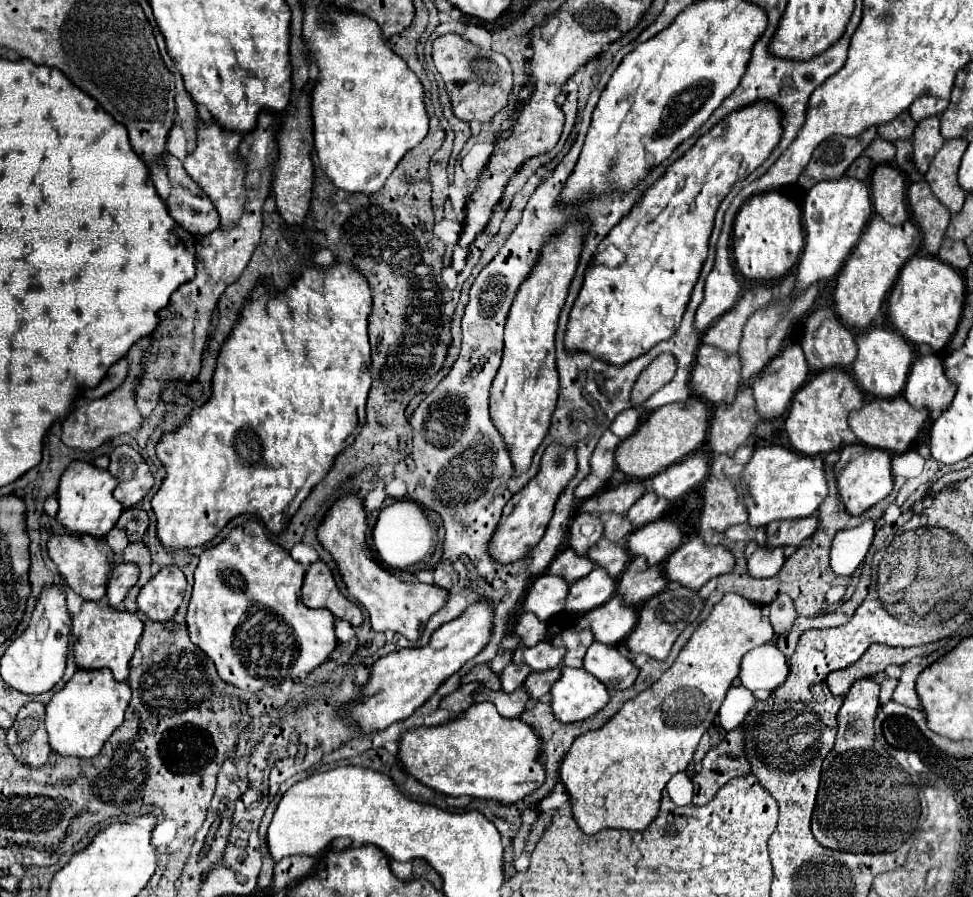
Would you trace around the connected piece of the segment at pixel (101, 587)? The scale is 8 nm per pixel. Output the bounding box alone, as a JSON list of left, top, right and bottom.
[47,535,115,601]

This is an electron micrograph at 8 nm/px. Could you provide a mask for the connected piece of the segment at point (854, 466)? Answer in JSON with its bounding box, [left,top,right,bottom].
[833,445,893,515]

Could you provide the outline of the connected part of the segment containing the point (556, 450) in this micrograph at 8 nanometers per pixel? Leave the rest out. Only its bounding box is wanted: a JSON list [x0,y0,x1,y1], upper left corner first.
[489,445,577,565]

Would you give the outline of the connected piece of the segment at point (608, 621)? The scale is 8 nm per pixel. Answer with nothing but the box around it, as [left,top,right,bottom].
[575,595,637,645]

